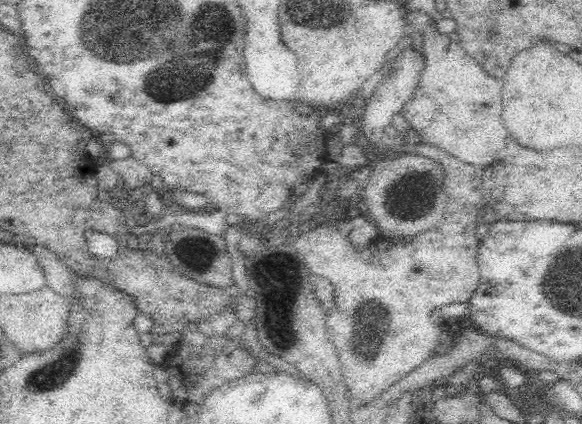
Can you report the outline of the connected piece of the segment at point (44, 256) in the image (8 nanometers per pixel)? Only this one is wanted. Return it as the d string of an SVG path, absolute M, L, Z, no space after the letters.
M33 246L29 250L34 252L34 256L38 258L38 264L42 266L48 288L52 288L54 292L58 292L64 298L70 298L72 294L77 294L75 292L75 275L58 259L54 252L42 246Z

